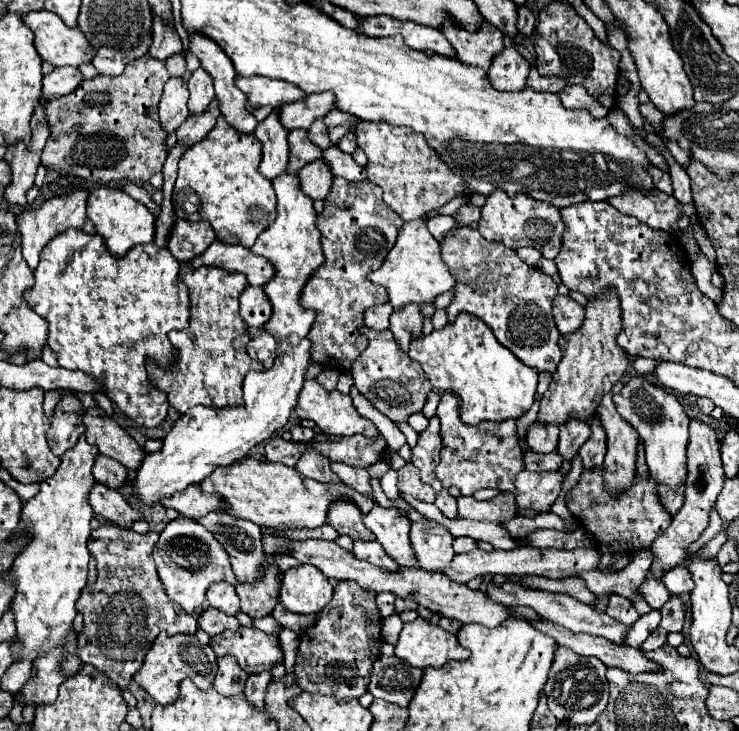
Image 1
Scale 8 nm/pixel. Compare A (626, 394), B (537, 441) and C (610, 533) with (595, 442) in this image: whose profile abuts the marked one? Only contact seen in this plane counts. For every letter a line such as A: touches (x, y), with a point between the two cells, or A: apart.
A: apart
B: apart
C: touches (593, 467)

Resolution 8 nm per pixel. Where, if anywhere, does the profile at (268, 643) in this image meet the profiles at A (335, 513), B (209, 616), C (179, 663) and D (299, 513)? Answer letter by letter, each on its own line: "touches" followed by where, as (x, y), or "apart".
A: apart
B: touches (226, 630)
C: touches (213, 650)
D: apart

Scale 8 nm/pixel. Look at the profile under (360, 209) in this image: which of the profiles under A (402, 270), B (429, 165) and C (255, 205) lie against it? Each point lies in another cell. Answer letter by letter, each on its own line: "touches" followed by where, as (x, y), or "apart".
A: touches (382, 264)
B: touches (384, 200)
C: apart

